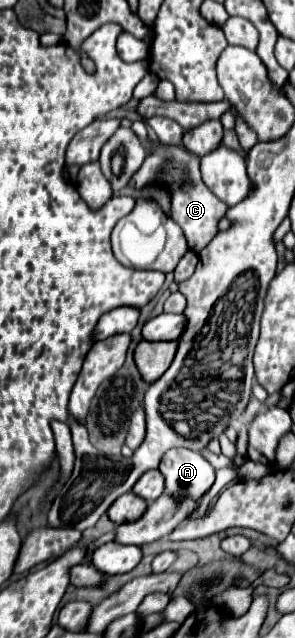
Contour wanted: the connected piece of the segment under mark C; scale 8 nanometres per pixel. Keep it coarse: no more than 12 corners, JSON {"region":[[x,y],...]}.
{"region":[[158,148],[130,178],[170,186],[172,216],[200,252],[228,206],[202,182],[200,158]]}

